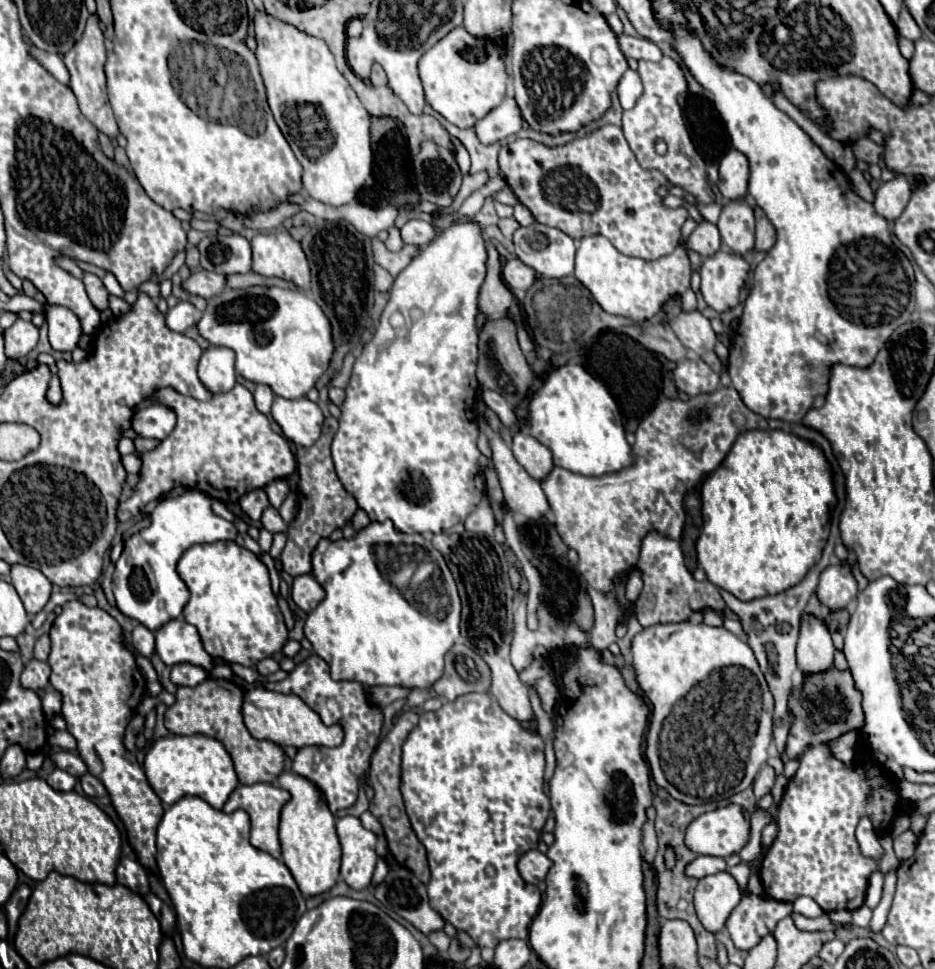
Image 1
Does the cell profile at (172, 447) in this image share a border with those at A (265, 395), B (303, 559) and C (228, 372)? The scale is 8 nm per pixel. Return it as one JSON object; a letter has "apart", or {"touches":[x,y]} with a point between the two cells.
{"A":{"touches":[257,407]},"B":{"touches":[296,461]},"C":{"touches":[227,390]}}

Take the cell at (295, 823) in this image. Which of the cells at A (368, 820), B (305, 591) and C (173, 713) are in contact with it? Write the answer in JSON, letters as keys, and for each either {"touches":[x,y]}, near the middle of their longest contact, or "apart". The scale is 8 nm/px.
{"A":"apart","B":"apart","C":{"touches":[280,773]}}

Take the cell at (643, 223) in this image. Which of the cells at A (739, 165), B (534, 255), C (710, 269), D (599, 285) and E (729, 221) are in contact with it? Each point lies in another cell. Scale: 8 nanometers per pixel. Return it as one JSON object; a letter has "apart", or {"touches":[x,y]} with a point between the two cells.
{"A":"apart","B":{"touches":[558,228]},"C":"apart","D":{"touches":[625,253]},"E":"apart"}

